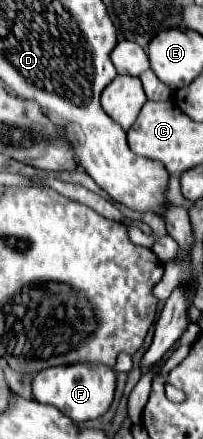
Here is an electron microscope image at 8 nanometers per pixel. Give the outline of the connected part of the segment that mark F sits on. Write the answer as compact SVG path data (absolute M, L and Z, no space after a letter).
M75 362L71 366L53 366L51 370L43 370L33 380L33 396L41 404L55 406L73 422L95 420L103 416L115 396L115 380L117 374L113 368L91 362Z

